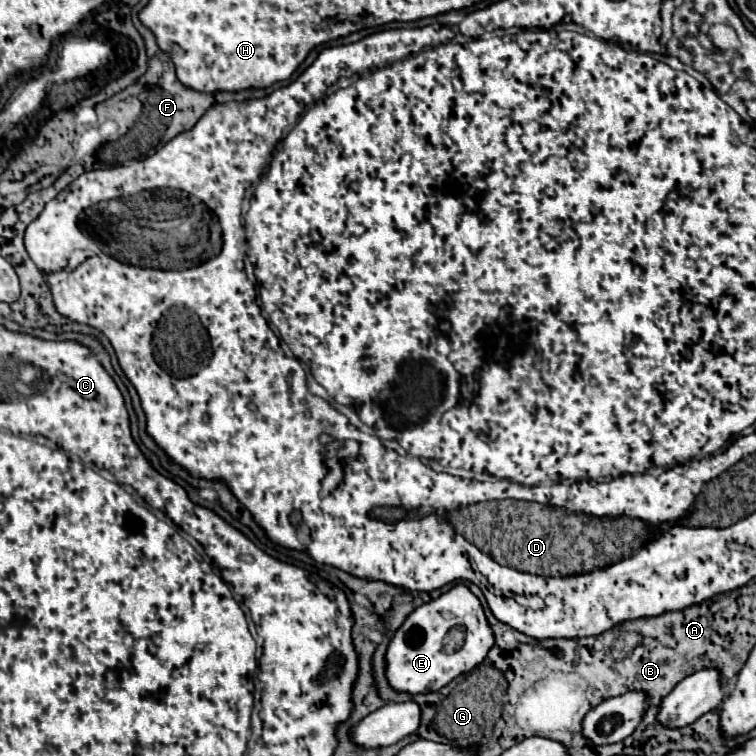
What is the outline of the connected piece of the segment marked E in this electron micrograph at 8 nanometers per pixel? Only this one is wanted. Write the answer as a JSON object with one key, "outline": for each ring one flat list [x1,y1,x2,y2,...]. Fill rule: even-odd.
{"outline":[[457,584,439,598,415,608,405,618,405,622,395,630,385,654,387,660,385,676,397,692,407,692,407,694,435,692,441,690,459,674,465,674,473,670,477,664,481,664,493,644,495,644,493,632,487,624,481,602,477,600,475,594,471,594,471,590,465,584],[453,626,465,626,467,640,463,648,457,650,455,654,443,654,441,640]]}

